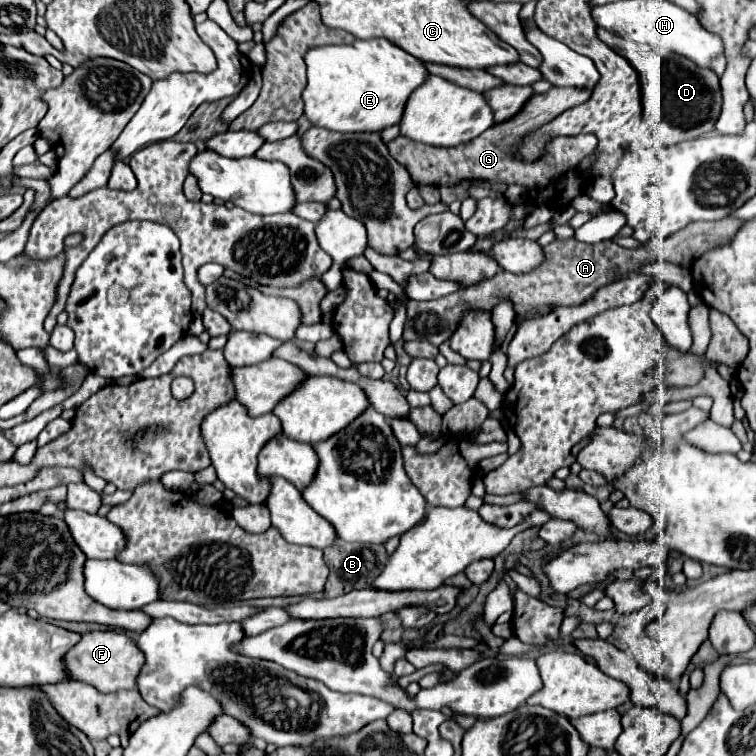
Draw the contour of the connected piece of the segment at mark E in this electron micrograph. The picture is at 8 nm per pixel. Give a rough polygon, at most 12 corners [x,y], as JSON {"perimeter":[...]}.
{"perimeter":[[389,40],[305,54],[305,116],[333,132],[399,124],[425,66]]}

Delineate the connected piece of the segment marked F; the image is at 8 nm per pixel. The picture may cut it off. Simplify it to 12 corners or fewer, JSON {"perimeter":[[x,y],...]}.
{"perimeter":[[93,630],[63,656],[65,674],[99,692],[135,688],[143,652]]}

